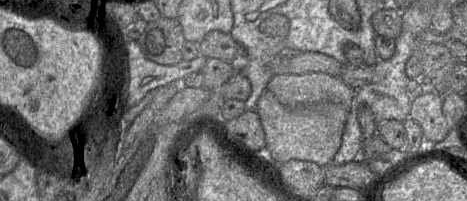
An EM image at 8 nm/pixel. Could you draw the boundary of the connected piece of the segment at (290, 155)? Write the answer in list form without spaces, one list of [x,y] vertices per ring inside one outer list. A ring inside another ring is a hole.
[[[267,89],[257,101],[256,112],[265,134],[265,152],[262,155],[276,164],[297,159],[314,162],[321,167],[331,164],[339,150],[348,117],[347,109],[334,103],[310,108],[287,108]]]

